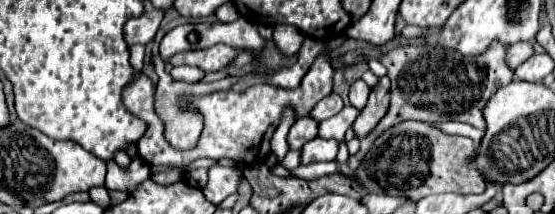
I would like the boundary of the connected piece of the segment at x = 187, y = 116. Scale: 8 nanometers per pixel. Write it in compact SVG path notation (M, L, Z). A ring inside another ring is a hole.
M157 55L153 62L155 71L159 76L158 91L156 91L156 113L160 115L160 119L166 125L166 139L178 147L178 149L190 149L194 147L194 143L198 141L200 133L202 133L202 117L194 111L190 111L186 105L182 105L182 97L194 97L194 95L204 95L204 93L214 93L220 89L230 89L232 85L236 85L240 79L238 77L226 77L222 81L214 81L214 83L182 83L182 81L174 81L172 77L165 72L165 62L160 55Z

